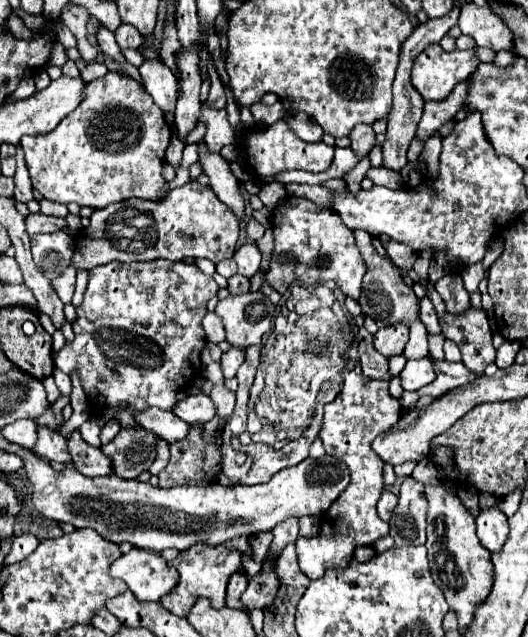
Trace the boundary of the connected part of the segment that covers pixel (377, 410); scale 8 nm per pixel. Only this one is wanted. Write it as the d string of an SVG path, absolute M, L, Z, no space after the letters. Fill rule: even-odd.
M360 365L344 373L344 385L340 395L324 407L322 423L322 443L328 455L342 459L352 475L346 491L332 503L332 507L320 519L320 533L312 539L298 537L296 551L300 569L308 579L320 579L326 569L348 567L354 549L360 545L372 545L376 539L388 535L388 523L382 521L376 513L376 503L384 491L382 467L384 461L372 451L370 443L376 435L392 429L400 419L398 399L392 399L388 393L388 383L378 379L364 379Z

